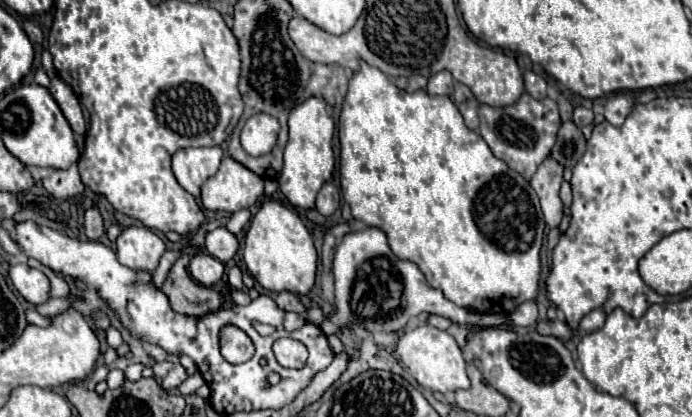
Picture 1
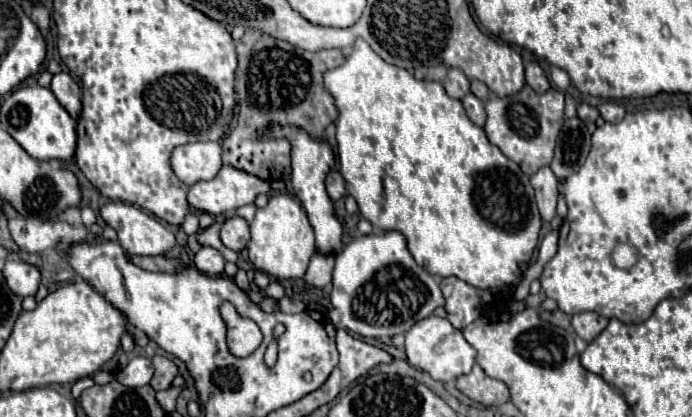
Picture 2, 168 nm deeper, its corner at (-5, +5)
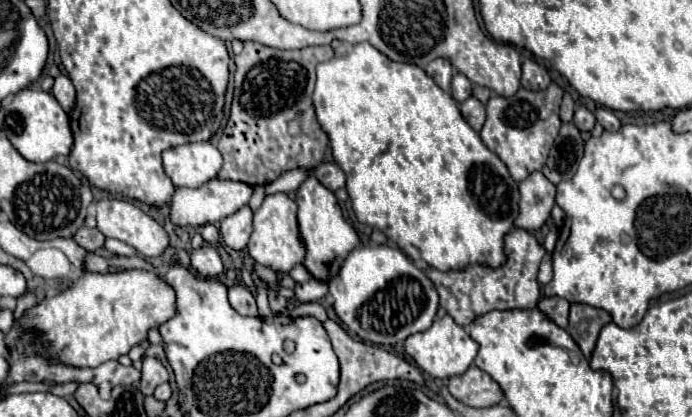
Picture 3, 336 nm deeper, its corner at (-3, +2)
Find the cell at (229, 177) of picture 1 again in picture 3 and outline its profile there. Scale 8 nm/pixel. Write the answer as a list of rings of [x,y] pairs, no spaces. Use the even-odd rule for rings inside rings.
[[[211,179],[205,185],[197,189],[187,189],[187,187],[177,187],[173,197],[171,197],[171,207],[169,207],[169,219],[177,227],[203,227],[207,223],[219,223],[221,219],[233,215],[237,209],[247,205],[253,189],[245,183],[239,181],[221,181],[221,179]]]

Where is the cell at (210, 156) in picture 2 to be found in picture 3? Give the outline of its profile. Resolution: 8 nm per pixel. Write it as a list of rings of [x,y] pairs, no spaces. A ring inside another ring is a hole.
[[[209,141],[171,147],[165,149],[161,157],[165,173],[175,187],[201,187],[211,181],[223,165],[221,153]]]

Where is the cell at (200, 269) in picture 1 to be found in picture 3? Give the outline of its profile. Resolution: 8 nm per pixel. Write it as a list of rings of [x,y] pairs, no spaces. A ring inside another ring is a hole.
[[[203,245],[199,249],[193,249],[191,251],[191,265],[205,279],[215,279],[223,273],[223,261],[221,261],[217,249],[211,245]]]

